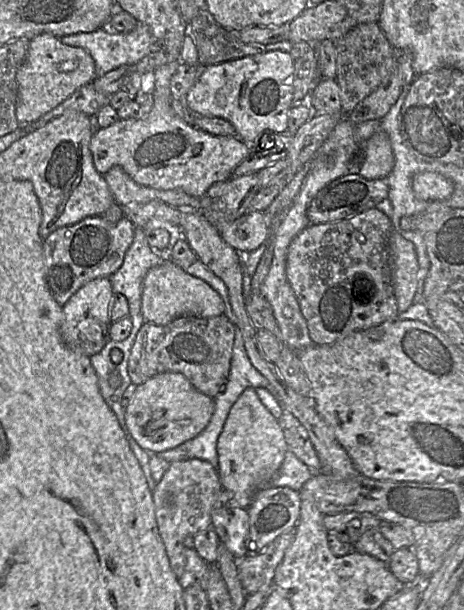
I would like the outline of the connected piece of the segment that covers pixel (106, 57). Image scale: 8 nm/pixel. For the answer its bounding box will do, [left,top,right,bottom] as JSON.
[60,22,151,78]

